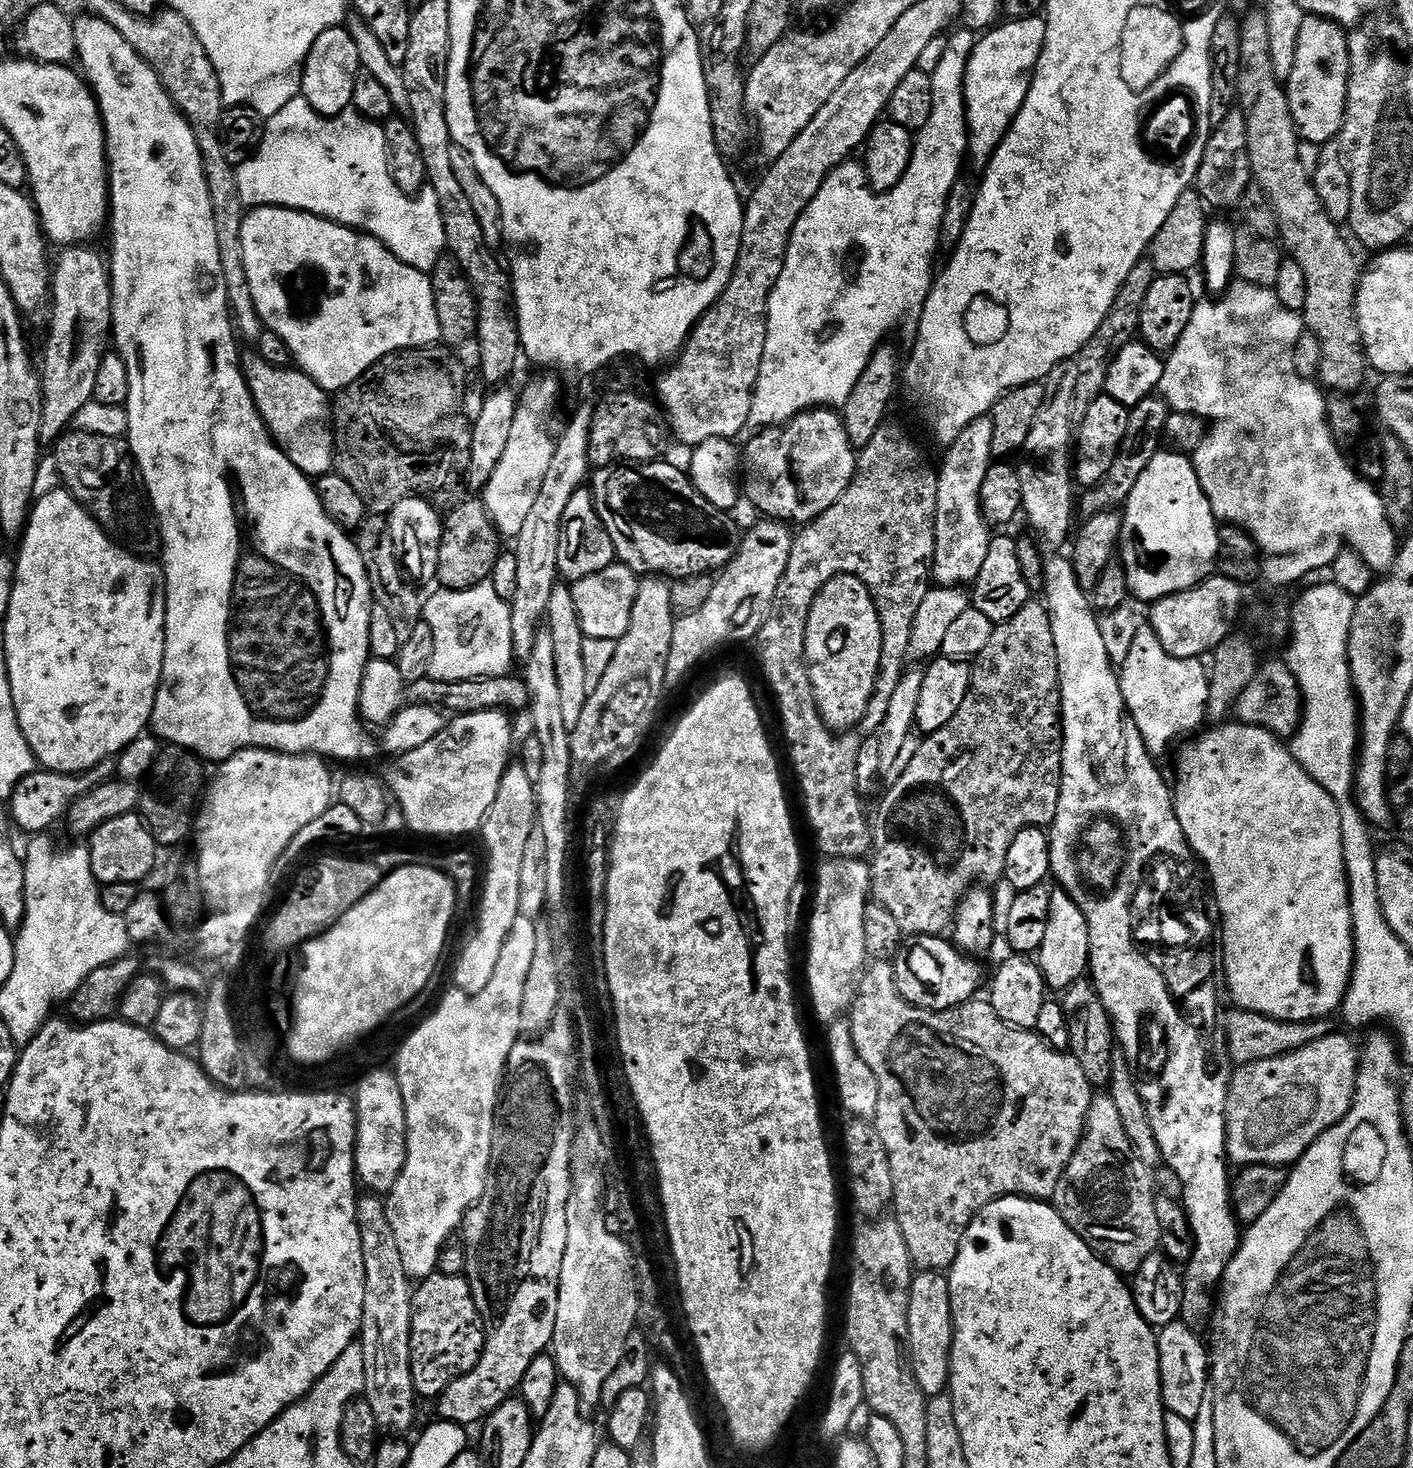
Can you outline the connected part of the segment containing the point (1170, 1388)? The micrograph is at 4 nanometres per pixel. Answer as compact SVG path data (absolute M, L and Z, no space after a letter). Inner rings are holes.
M1183 1322L1165 1324L1158 1332L1158 1354L1160 1355L1160 1393L1164 1407L1180 1420L1195 1422L1202 1402L1210 1392L1210 1352L1200 1341L1201 1337Z

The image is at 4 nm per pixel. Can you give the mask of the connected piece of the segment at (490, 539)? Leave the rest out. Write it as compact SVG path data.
M481 501L466 502L458 507L447 519L443 521L444 529L439 540L436 554L432 559L432 568L436 570L436 578L443 589L447 590L465 590L472 585L485 581L494 568L496 555L500 547L494 542L496 537L495 529L486 511L486 507Z

